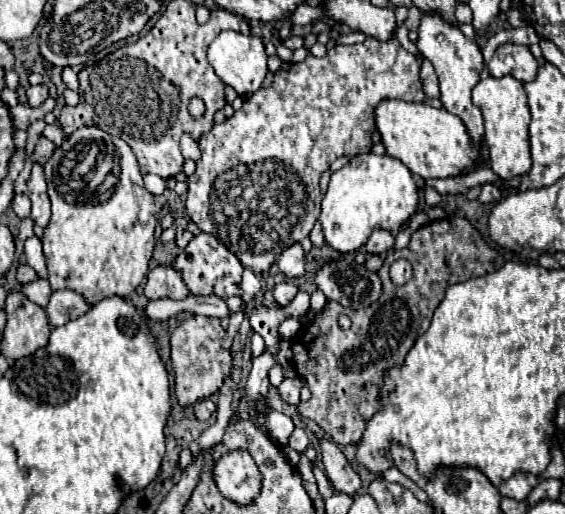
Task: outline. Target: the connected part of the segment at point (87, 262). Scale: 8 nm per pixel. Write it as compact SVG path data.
M88 128L76 130L44 164L52 218L44 228L42 244L52 290L68 288L80 292L80 296L94 306L110 296L130 296L146 278L148 262L156 244L156 204L142 184L142 174L130 146L122 140L120 152L114 148L114 154L120 158L120 180L114 186L112 196L98 204L78 204L74 198L66 198L68 194L72 196L72 192L68 192L62 180L70 180L74 166L88 166L88 146L92 146L92 140L88 142L88 138Z

